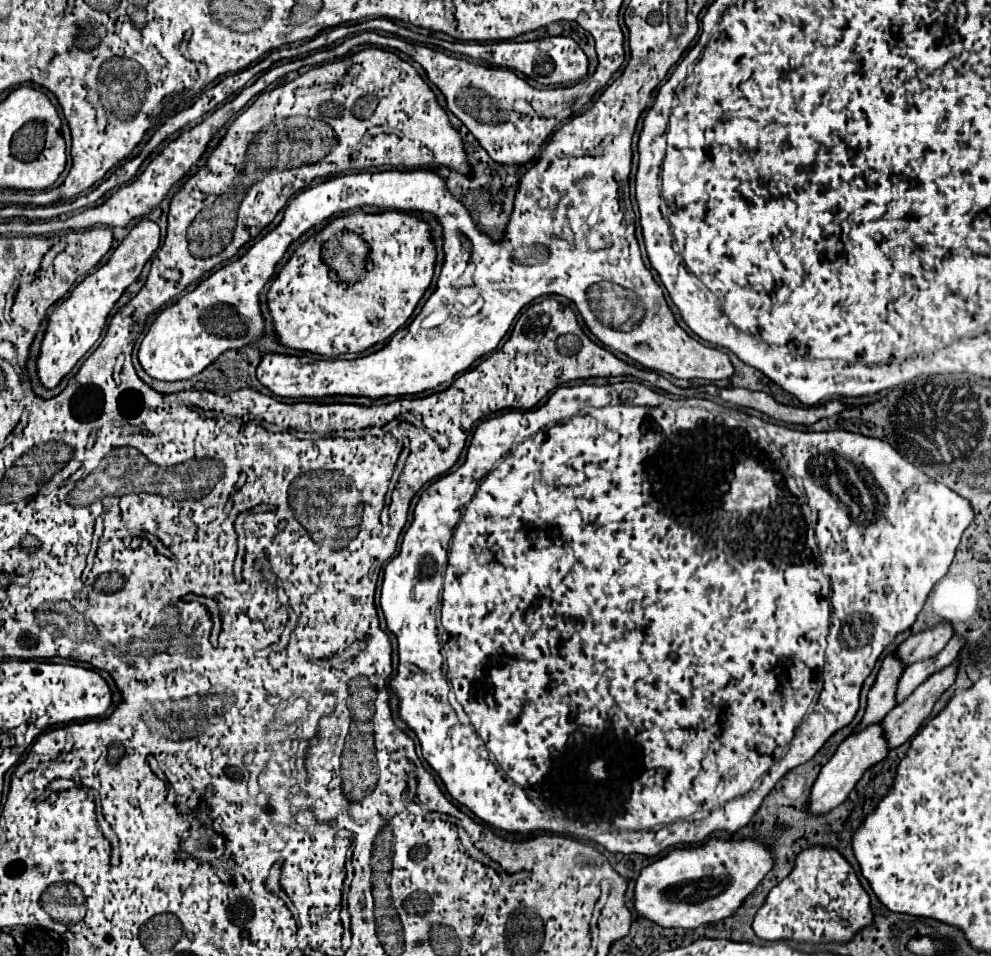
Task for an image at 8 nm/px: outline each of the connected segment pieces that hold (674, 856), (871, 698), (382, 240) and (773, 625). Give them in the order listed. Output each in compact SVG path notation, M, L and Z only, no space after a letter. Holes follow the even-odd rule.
M710 839L706 845L672 849L668 855L642 869L634 887L634 909L638 917L650 919L660 927L696 929L730 917L770 869L772 855L766 851L764 843L754 839Z
M890 653L884 659L884 663L882 663L882 667L876 675L874 685L868 691L868 703L866 703L864 717L854 727L852 733L858 733L860 729L866 729L870 725L876 725L878 721L882 721L886 717L886 713L890 709L896 707L896 703L894 703L894 685L898 681L900 671L902 671L902 665L898 665L898 661L894 661L894 653Z
M356 210L331 220L318 237L308 239L296 249L268 291L268 307L278 339L292 349L312 351L326 357L336 357L340 353L360 353L374 343L386 341L404 326L420 297L428 289L434 273L434 259L436 251L430 239L430 227L416 215L394 210L376 214ZM340 233L344 233L341 241L330 239Z
M632 381L618 383L618 385L606 385L606 387L598 387L598 385L558 387L550 395L550 399L542 407L538 407L536 411L510 411L510 413L504 413L504 415L494 415L494 417L486 419L484 423L480 423L480 427L476 429L476 433L470 441L466 463L460 469L456 469L454 473L434 481L420 495L420 501L414 509L414 521L412 521L412 525L408 527L408 531L402 539L400 551L384 569L380 605L382 605L384 617L386 617L388 629L398 639L398 657L400 657L398 673L392 677L392 691L400 699L398 715L414 731L414 735L422 743L422 755L428 761L428 765L438 773L438 777L446 785L448 793L458 803L468 807L486 825L490 825L494 829L500 829L500 831L506 831L506 833L520 833L520 835L532 835L532 833L538 833L538 831L560 833L560 835L570 835L570 837L580 839L580 841L600 843L602 847L606 847L612 853L640 853L640 855L658 855L660 851L664 851L668 847L674 847L674 845L702 843L716 831L736 833L738 829L742 829L744 825L750 823L754 813L760 809L764 797L774 789L774 785L792 767L798 767L798 765L810 761L818 753L818 749L828 741L828 737L832 733L846 727L854 719L854 715L858 711L858 697L860 697L862 683L870 675L870 671L874 669L878 657L894 641L894 637L898 633L904 633L906 629L910 629L914 625L916 615L924 607L924 601L926 601L932 585L946 575L946 571L948 571L948 567L954 559L954 551L960 543L960 537L962 537L964 529L974 521L974 511L972 511L970 501L966 501L964 497L960 497L958 493L948 489L944 483L938 483L938 481L930 479L926 473L922 473L918 467L908 463L896 449L892 449L882 439L872 439L872 437L864 437L860 433L850 433L850 431L842 429L828 432L798 431L798 429L790 429L784 424L762 421L762 419L752 417L752 415L738 409L719 406L722 405L705 398L695 398L695 396L687 398L666 397L662 393L652 391L650 387L642 385L642 383L632 383ZM806 497L808 497L810 511L816 513L816 517L818 517L814 531L808 531L808 527L812 527L812 523L806 523L804 521L806 517L800 517L800 505L806 507L804 505ZM850 505L862 505L862 509L854 509L854 517L844 515L844 513L850 513L848 511ZM440 587L442 587L442 619L440 621L442 621L442 627L444 627L444 641L442 643L440 643L438 625L436 625L436 609L438 609L438 603L440 603ZM442 649L446 651L448 679L440 673L440 667L442 667L442 661L444 661L442 659ZM824 663L826 663L826 677L822 677ZM448 681L452 683L452 687L456 691L456 699L462 703L466 715L474 723L476 733L474 733L472 725L464 725L456 717L456 711L452 709L452 705L448 701L448 689L450 689ZM812 701L814 701L814 711L810 715L806 715Z

